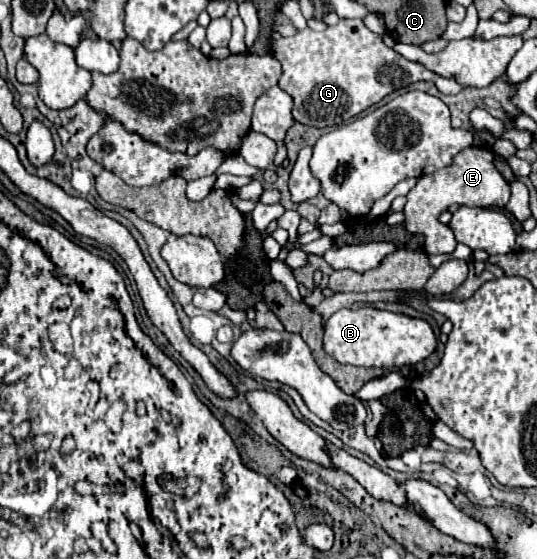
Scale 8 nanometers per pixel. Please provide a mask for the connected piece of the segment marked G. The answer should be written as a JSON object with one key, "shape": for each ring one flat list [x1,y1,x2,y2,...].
{"shape":[[339,19,339,23,335,27,327,27,325,31,319,31,319,33,305,27,305,29,297,31,295,35,289,35,289,37,281,35,273,27,269,45,271,45,273,57,283,67,279,87,293,97,293,119,297,123,303,123,309,127,325,129,325,127,341,125,343,121,359,115,367,107,379,103,391,91,395,91,399,87,407,87,409,83,415,83,415,81,433,81,443,95,453,95,453,93,459,93,463,89,455,79,439,77,439,75,431,73,429,69,425,69,423,65,413,63,413,61,405,59,403,55,399,55,397,51,393,51,391,47,387,47,383,41,383,35,373,33,363,23,363,19]]}

